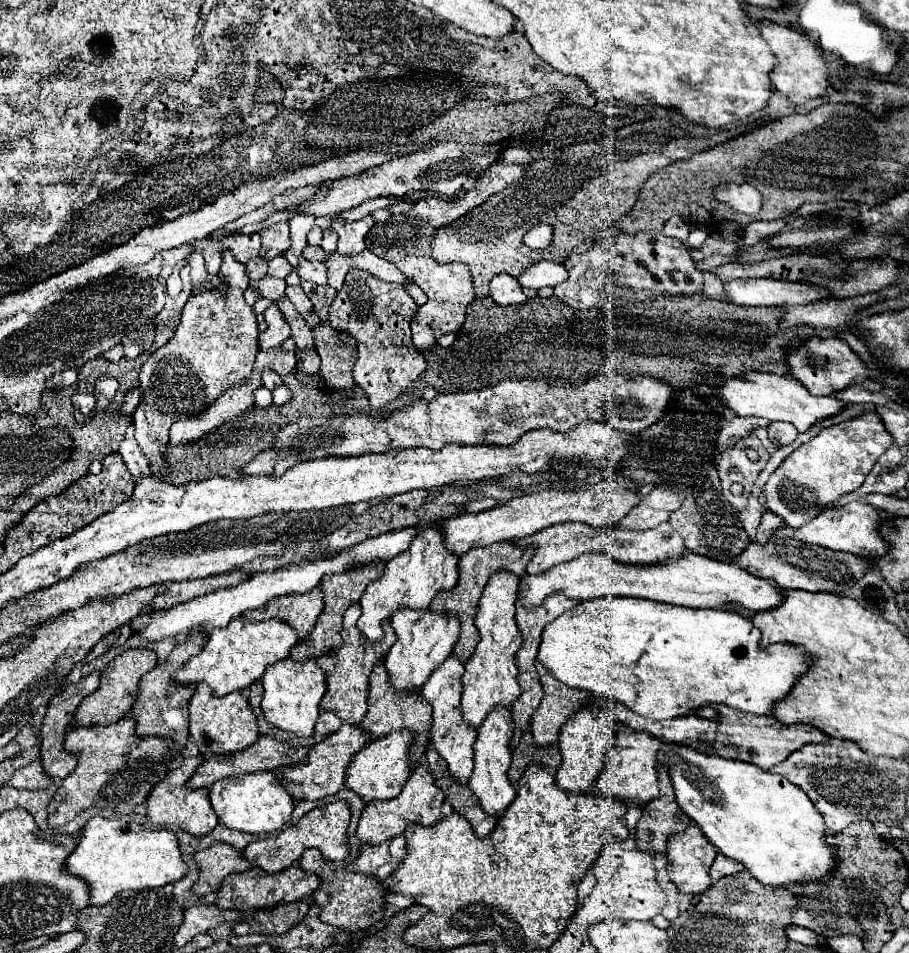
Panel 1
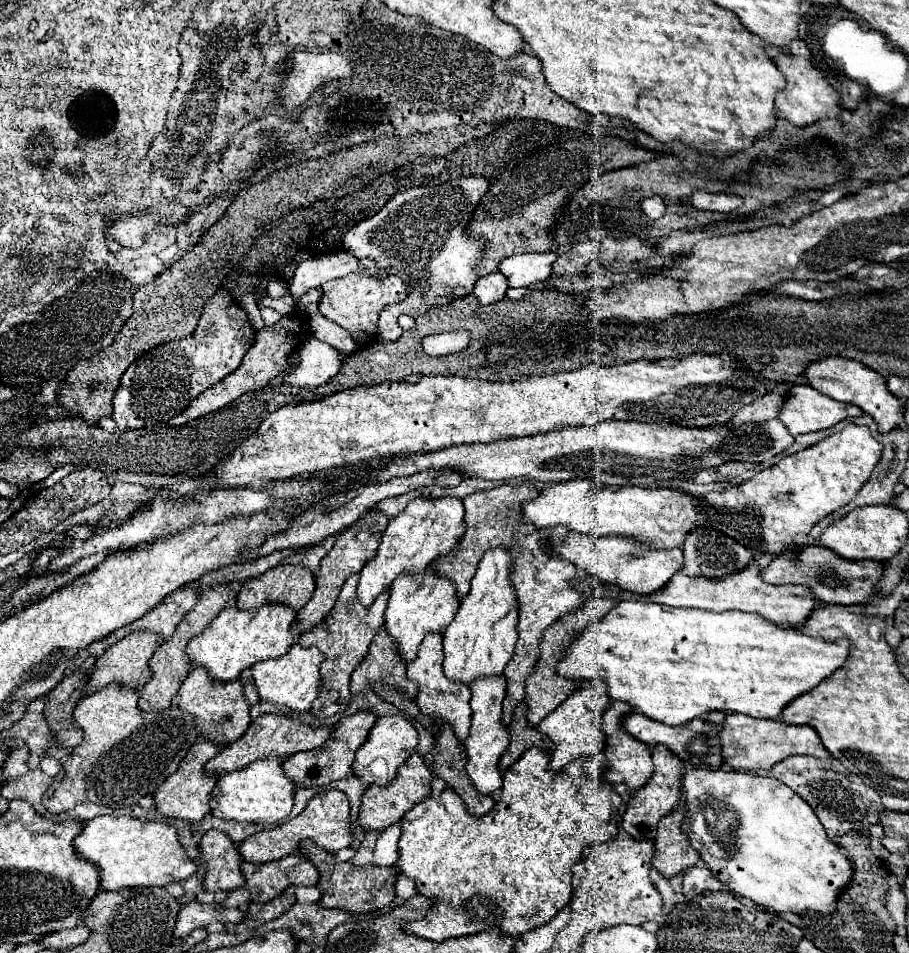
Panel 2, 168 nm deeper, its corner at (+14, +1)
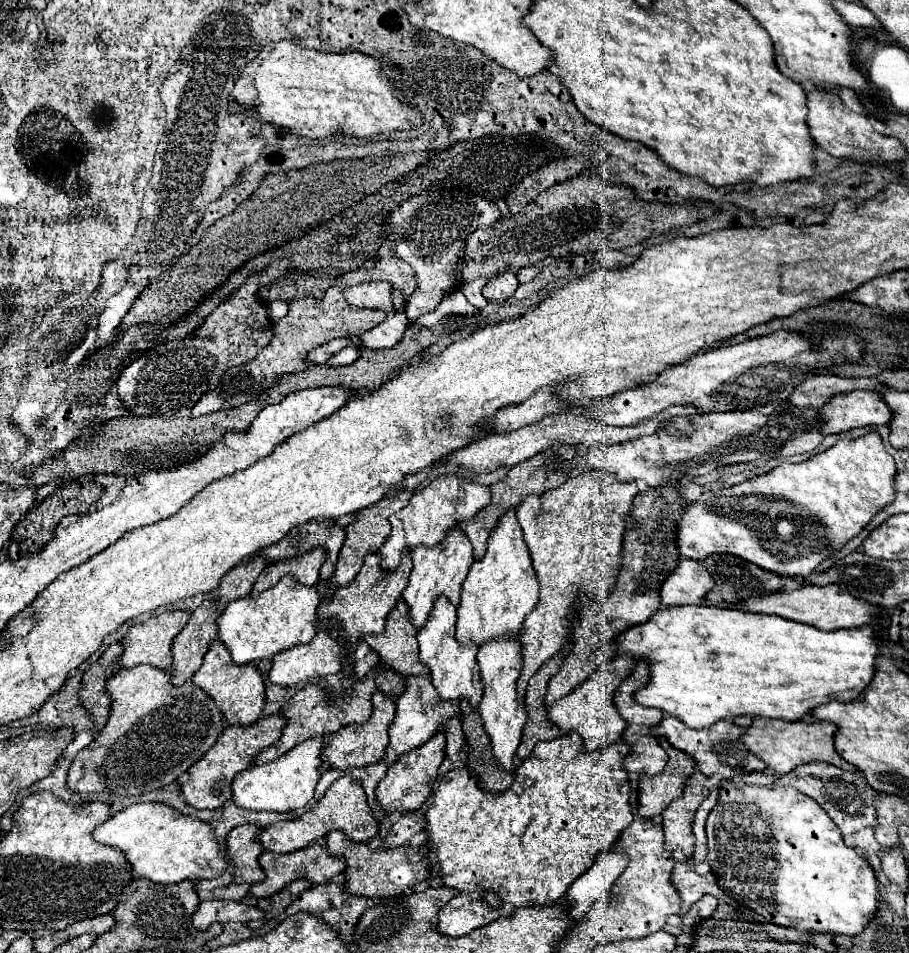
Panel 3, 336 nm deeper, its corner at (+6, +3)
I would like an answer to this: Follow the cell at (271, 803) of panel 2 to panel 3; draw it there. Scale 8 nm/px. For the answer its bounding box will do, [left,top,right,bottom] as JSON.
[232,738,324,812]

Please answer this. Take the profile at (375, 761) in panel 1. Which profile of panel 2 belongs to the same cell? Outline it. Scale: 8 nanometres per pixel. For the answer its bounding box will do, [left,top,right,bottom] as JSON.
[354,714,418,786]

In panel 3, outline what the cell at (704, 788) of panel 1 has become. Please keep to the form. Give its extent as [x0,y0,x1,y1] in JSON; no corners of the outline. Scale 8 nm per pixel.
[706,780,878,934]

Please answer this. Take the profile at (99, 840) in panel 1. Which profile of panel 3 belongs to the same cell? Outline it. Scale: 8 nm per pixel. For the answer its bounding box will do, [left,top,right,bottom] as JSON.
[92,802,226,884]

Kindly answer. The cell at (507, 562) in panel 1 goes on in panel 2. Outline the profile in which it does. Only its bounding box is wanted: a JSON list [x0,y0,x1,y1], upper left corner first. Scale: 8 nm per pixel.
[432,480,540,600]

